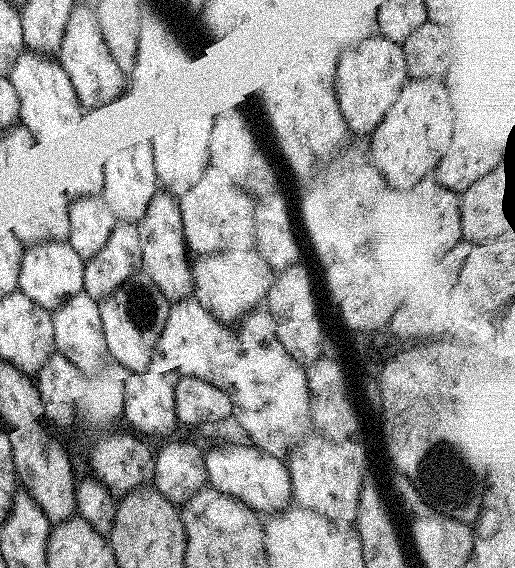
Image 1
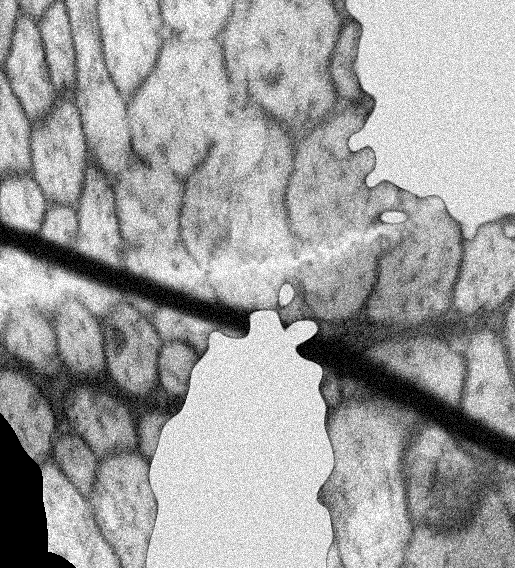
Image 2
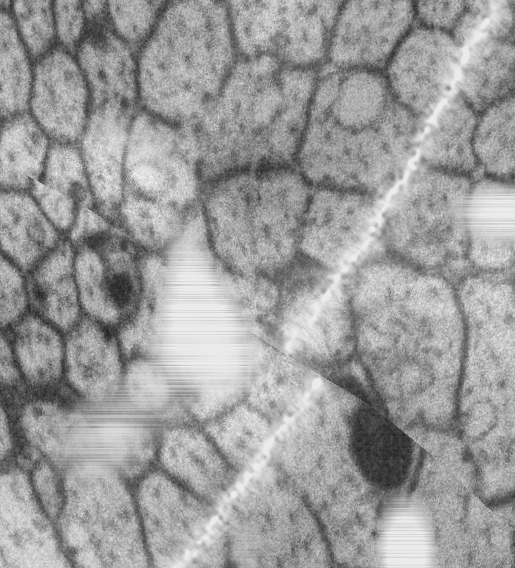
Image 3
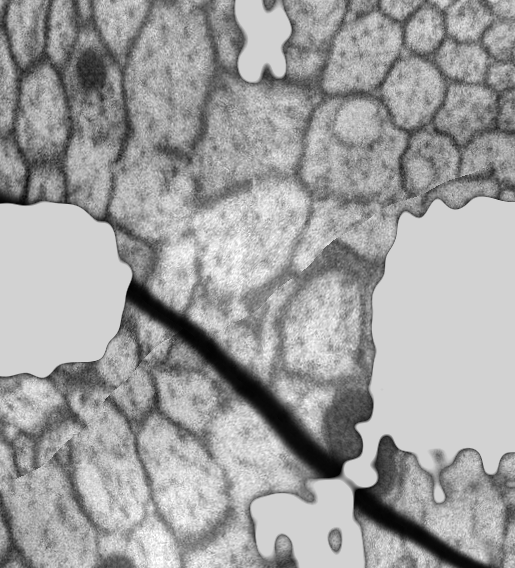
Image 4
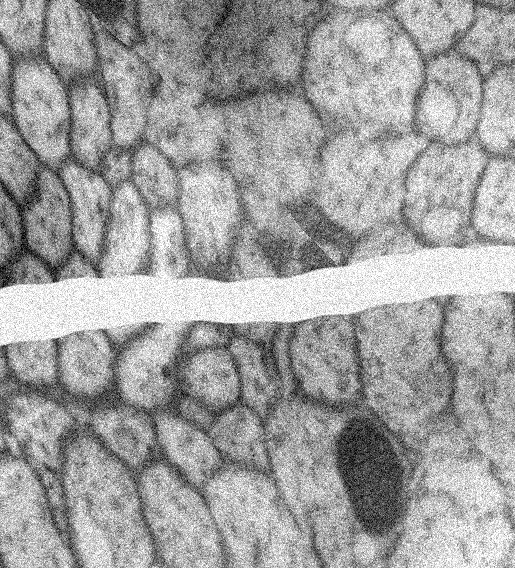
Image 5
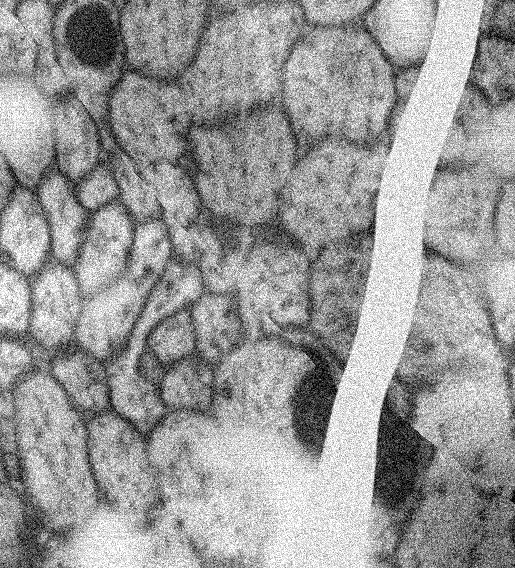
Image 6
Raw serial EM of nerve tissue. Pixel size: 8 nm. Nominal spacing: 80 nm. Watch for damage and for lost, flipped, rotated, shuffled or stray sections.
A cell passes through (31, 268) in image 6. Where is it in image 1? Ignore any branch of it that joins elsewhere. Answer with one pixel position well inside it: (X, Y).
(79, 336)

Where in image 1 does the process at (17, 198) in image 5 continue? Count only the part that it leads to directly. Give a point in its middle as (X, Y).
(51, 273)

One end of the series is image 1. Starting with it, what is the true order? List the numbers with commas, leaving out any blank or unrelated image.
1, 2, 3, 4, 5, 6

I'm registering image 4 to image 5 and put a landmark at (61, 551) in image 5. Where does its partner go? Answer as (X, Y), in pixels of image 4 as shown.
(60, 480)

